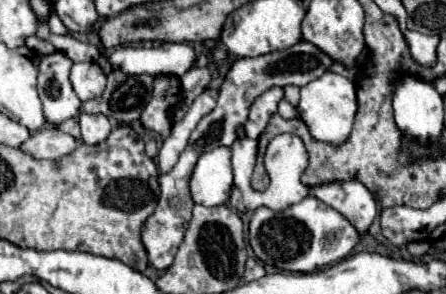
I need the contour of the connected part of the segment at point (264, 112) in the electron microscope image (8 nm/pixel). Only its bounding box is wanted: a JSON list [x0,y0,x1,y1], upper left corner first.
[245,87,285,139]

